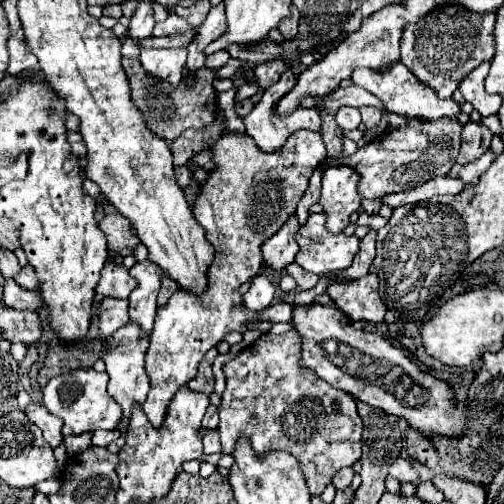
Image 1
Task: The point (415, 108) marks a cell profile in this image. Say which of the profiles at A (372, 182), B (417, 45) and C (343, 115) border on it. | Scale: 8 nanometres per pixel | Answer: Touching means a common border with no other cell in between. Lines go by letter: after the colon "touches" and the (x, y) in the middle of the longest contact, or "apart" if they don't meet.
A: touches (442, 116)
B: touches (422, 81)
C: apart

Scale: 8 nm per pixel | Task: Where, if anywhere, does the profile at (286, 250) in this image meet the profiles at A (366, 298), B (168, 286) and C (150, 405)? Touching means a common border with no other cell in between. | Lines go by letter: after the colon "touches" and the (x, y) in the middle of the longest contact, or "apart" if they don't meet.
A: apart
B: apart
C: touches (272, 236)

